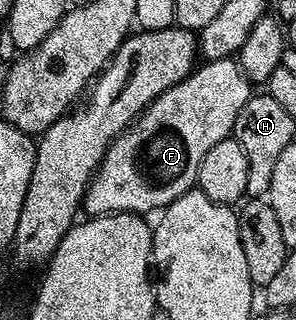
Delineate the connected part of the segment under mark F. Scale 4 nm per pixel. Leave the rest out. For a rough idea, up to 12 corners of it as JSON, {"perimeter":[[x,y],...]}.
{"perimeter":[[201,62],[117,139],[83,214],[156,213],[197,186],[253,84]]}

